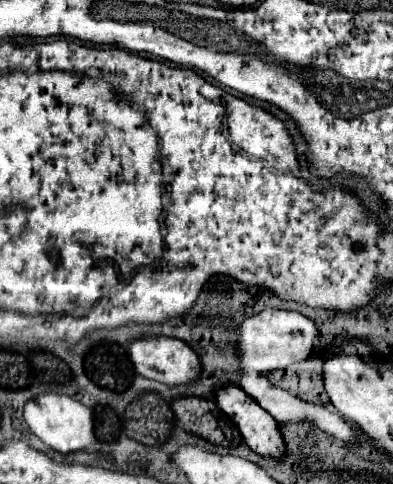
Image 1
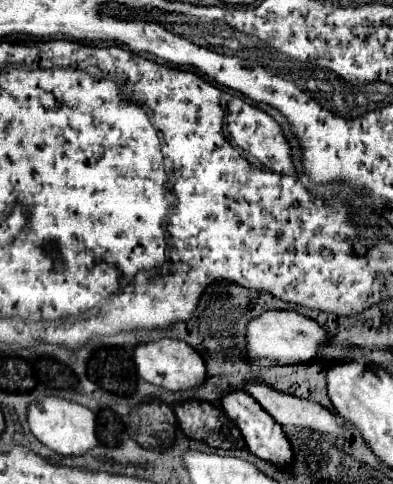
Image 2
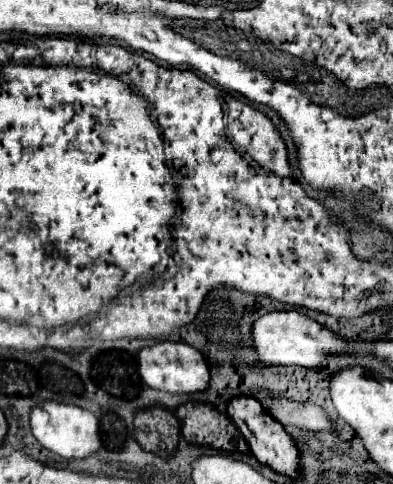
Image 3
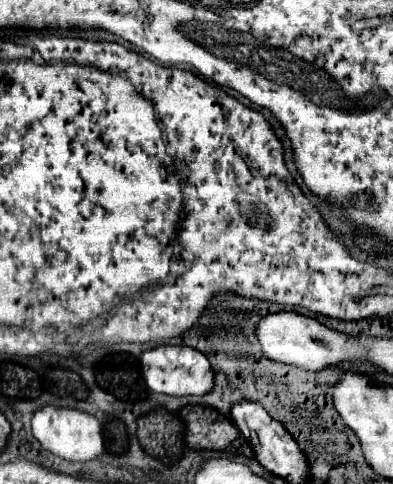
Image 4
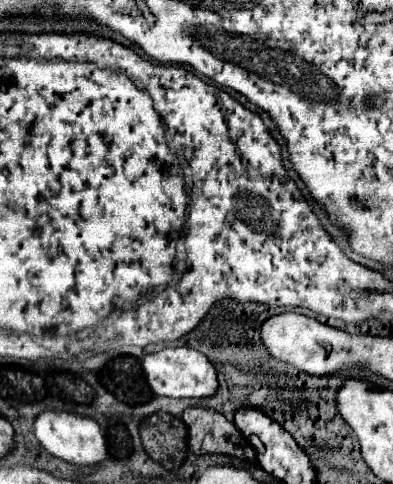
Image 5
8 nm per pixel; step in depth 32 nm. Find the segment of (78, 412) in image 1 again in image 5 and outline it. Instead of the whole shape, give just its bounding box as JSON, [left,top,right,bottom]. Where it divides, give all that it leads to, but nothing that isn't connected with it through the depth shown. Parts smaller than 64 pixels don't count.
[34,412,108,466]

